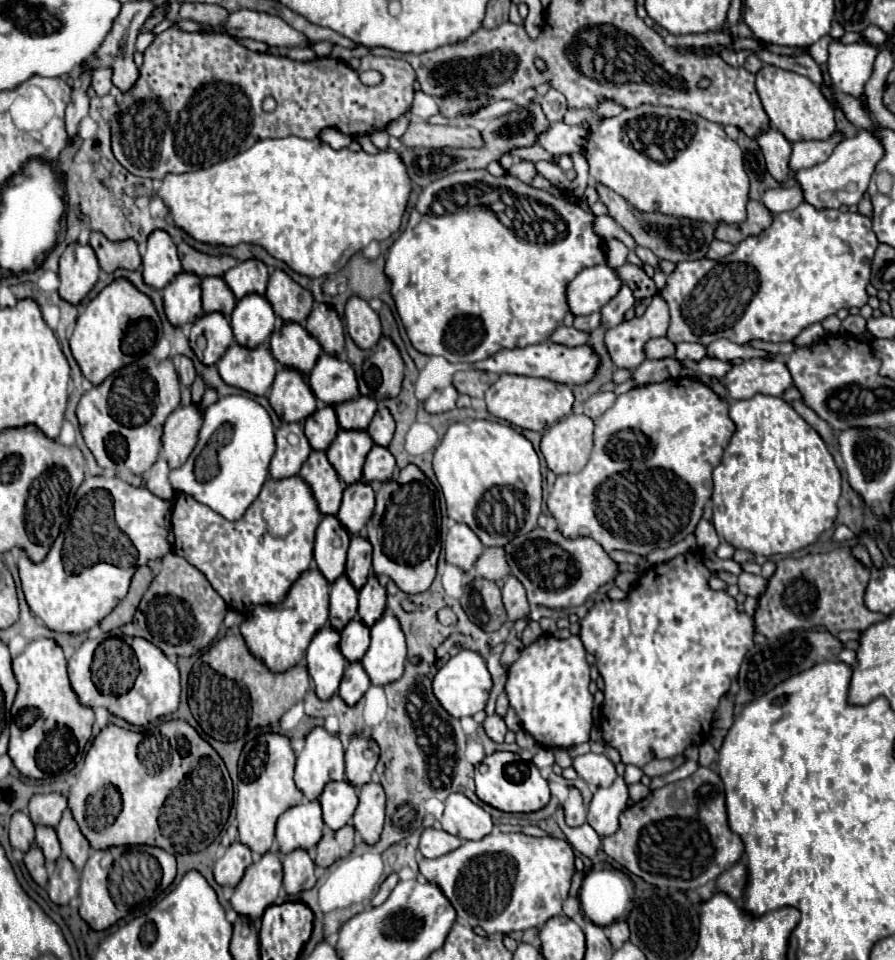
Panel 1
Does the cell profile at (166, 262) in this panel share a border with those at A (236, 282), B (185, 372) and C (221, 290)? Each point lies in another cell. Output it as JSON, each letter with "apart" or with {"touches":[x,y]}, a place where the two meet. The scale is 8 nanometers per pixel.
{"A":"apart","B":"apart","C":"apart"}

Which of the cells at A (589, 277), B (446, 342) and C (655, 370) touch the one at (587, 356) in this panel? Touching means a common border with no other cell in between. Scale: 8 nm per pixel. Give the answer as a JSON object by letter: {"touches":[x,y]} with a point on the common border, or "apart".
{"A":"apart","B":{"touches":[509,348]},"C":"apart"}

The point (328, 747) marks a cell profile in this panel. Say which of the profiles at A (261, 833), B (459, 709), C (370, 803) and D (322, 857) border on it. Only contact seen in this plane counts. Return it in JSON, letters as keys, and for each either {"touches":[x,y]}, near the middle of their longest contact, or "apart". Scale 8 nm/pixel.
{"A":{"touches":[293,778]},"B":"apart","C":"apart","D":"apart"}

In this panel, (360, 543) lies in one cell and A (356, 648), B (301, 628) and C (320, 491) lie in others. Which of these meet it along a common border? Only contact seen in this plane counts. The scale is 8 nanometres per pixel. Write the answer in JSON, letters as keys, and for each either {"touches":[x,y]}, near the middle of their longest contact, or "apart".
{"A":"apart","B":"apart","C":"apart"}

